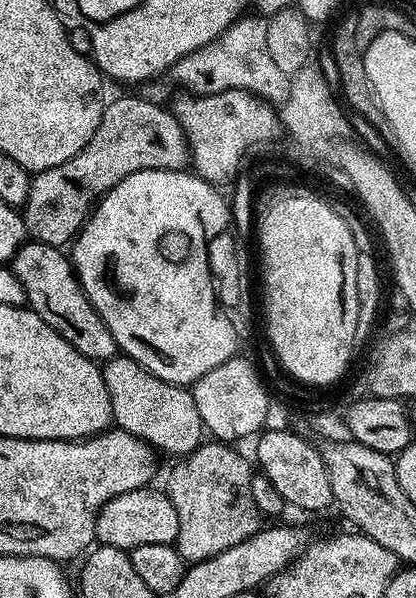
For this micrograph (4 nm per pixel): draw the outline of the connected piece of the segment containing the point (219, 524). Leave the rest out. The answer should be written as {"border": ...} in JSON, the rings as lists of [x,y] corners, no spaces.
{"border":[[[203,442],[195,452],[179,459],[170,472],[168,495],[176,506],[178,523],[176,547],[187,562],[212,558],[260,530],[260,513],[252,502],[252,464],[250,468],[234,448],[226,442]]]}

